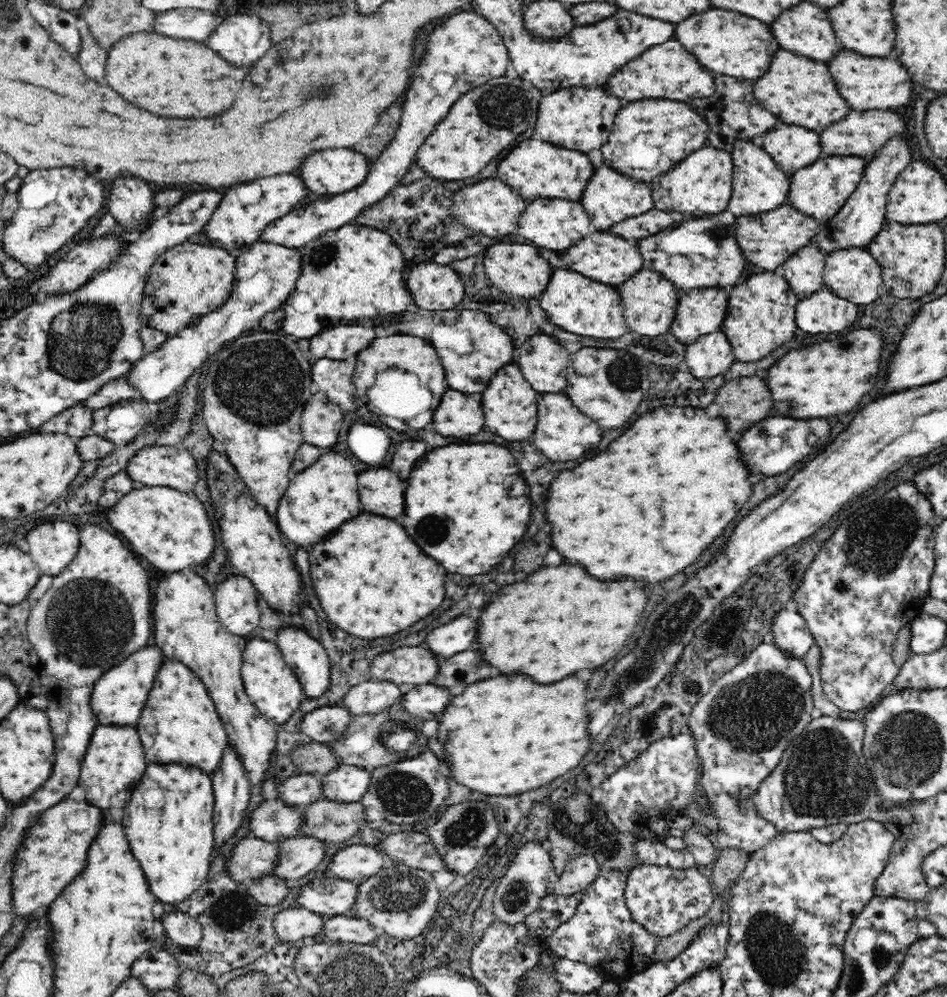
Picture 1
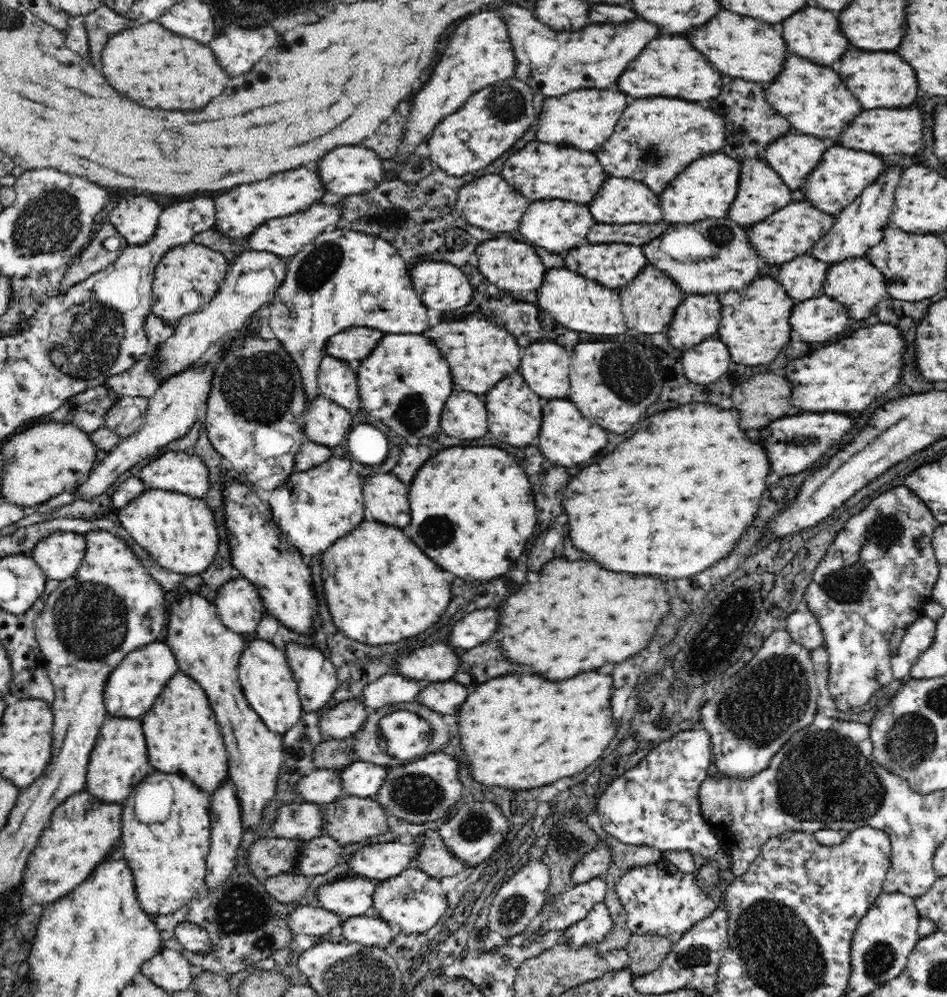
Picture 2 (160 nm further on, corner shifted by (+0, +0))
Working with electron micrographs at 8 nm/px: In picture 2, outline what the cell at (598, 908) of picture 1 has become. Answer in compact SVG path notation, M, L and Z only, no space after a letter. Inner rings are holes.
M595 904L588 912L586 918L574 922L566 928L566 940L569 948L584 948L587 944L598 944L612 928L612 918L608 908L602 904Z

